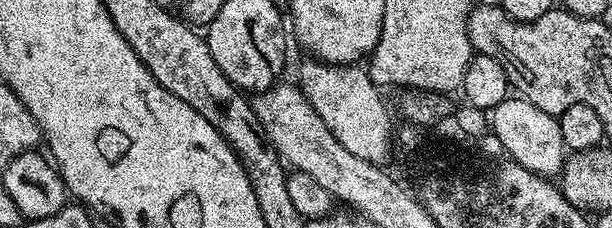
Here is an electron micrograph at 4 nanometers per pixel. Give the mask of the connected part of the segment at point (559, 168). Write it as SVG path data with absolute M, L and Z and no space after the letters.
M509 96L491 109L491 133L502 142L505 153L513 163L525 166L545 178L557 177L563 171L566 159L560 121L557 117L543 115L536 118L540 120L534 121L530 128L530 114L532 115L532 107L528 100L520 96Z

